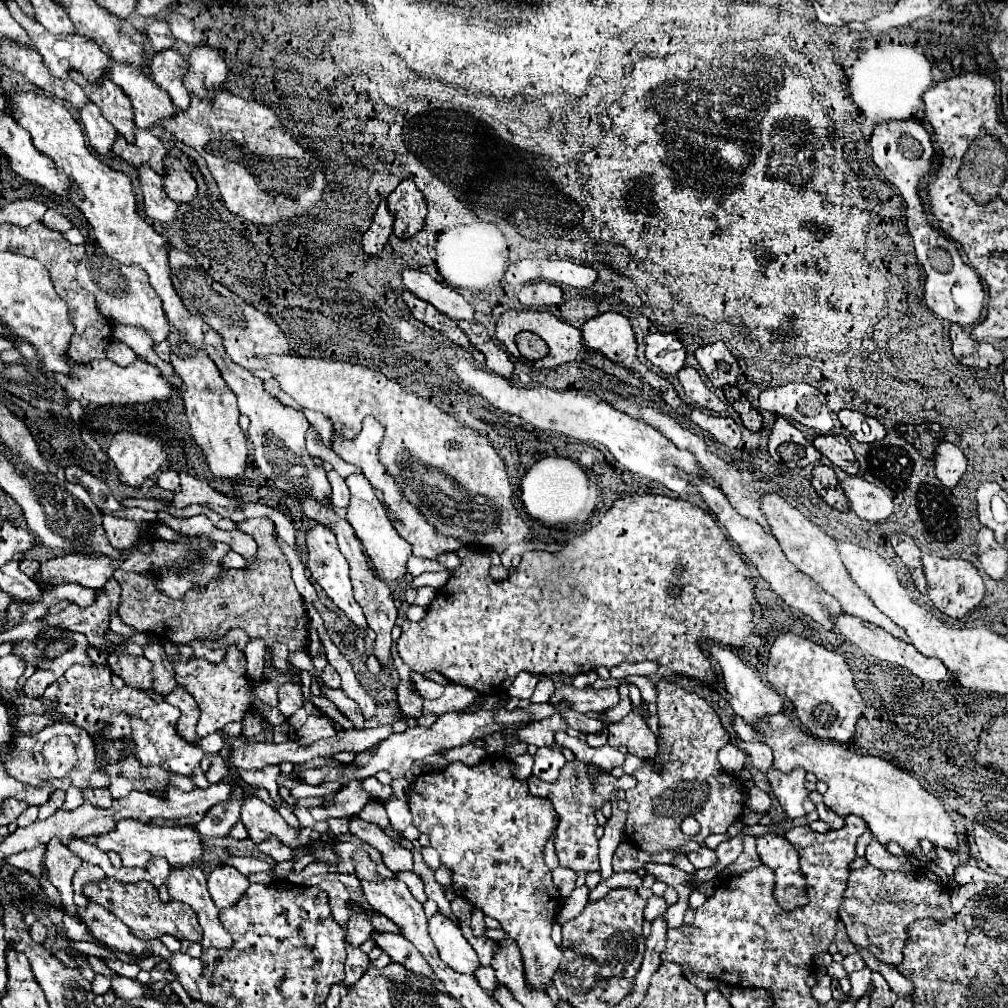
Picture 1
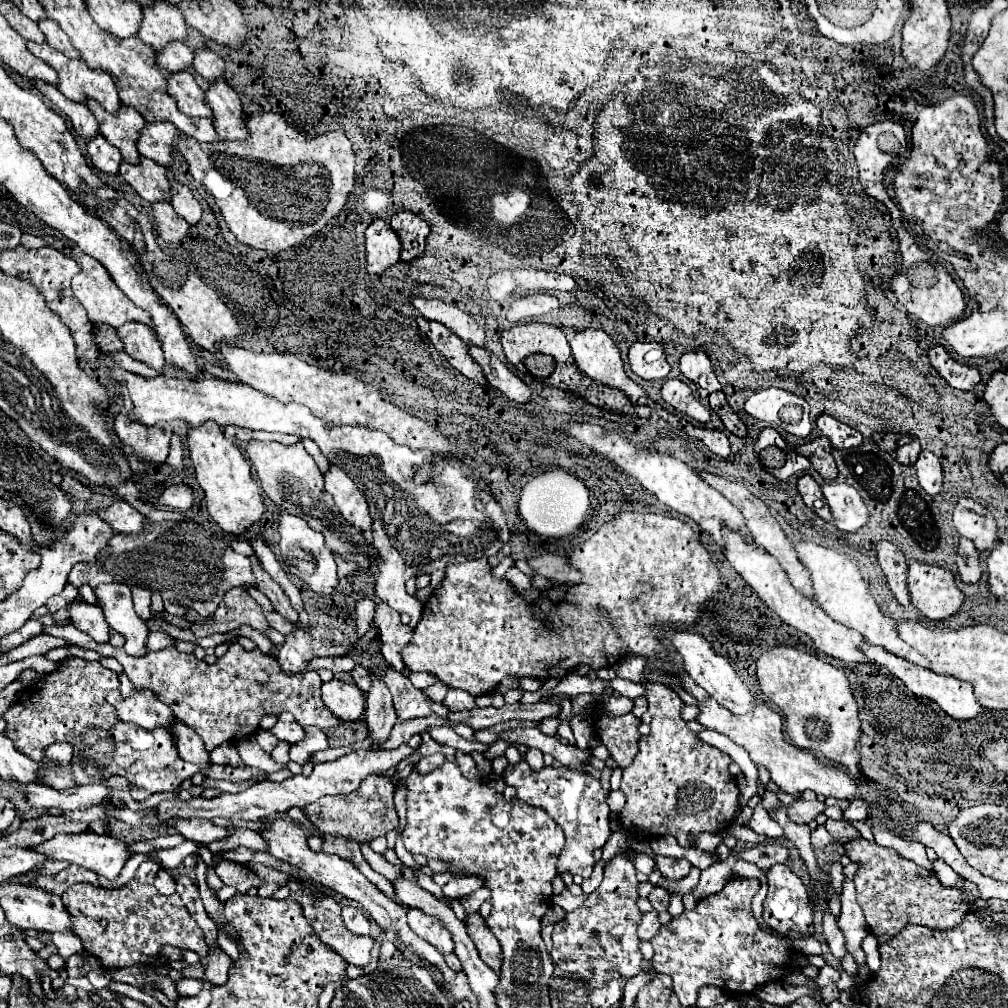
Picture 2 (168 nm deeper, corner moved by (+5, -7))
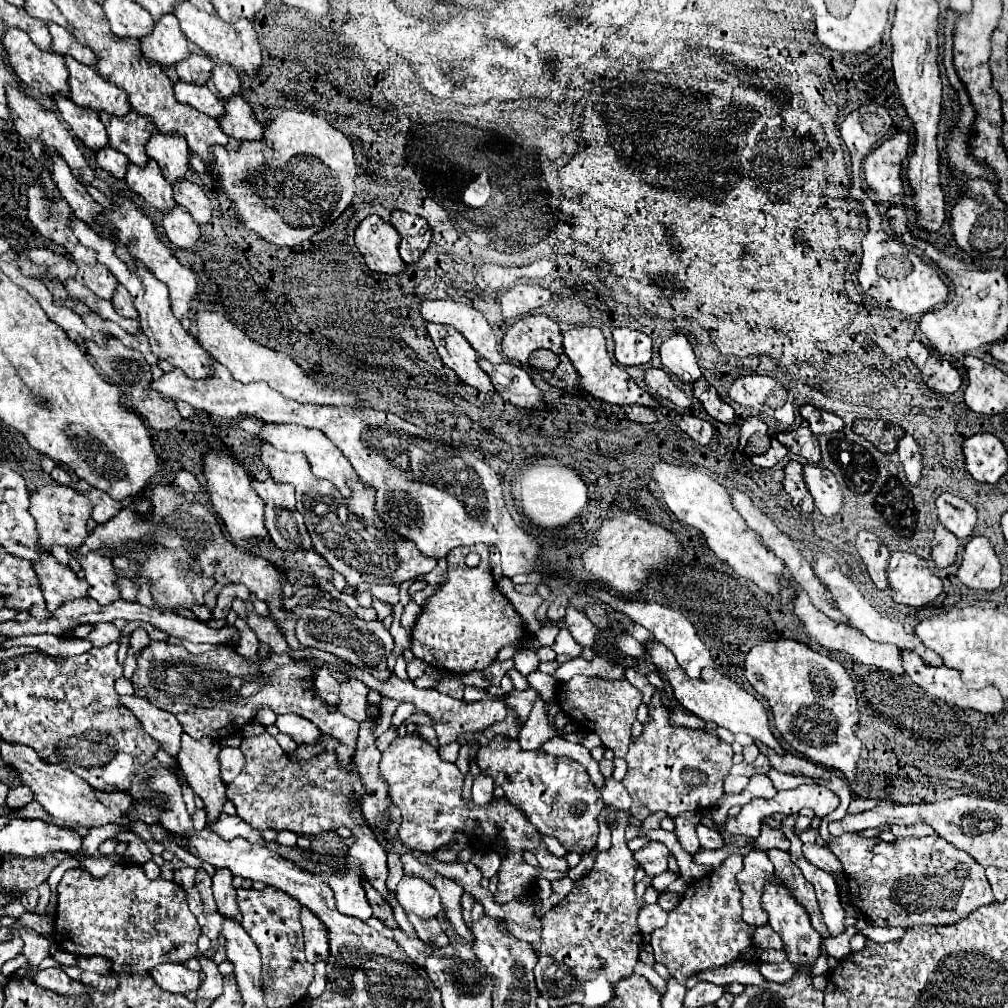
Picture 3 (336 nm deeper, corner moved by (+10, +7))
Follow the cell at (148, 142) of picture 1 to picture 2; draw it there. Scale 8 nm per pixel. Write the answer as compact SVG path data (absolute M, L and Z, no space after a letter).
M140 158L138 166L122 162L120 176L138 192L146 202L170 202L170 182L166 178L166 168Z

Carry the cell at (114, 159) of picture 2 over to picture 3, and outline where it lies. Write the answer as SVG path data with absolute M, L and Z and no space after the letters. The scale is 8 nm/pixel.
M103 146L103 150L97 150L97 162L103 170L111 172L117 178L125 176L125 168L127 168L127 158L125 154L119 154L119 150L111 148L111 146Z

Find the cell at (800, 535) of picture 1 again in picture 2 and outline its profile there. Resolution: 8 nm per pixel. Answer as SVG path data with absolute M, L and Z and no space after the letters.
M798 542L794 548L798 552L800 562L810 570L814 592L816 592L816 602L822 606L822 610L832 620L844 624L846 628L858 630L870 644L884 646L890 654L896 654L902 658L910 656L908 650L912 650L912 648L898 636L894 622L880 612L880 608L874 600L868 602L868 586L858 570L858 566L846 554L840 554L832 548L824 548L814 542Z

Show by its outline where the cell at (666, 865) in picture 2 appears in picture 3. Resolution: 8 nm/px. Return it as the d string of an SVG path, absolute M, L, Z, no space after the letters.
M649 842L645 848L635 852L635 860L645 868L647 874L657 876L667 870L667 860L671 852L663 842Z

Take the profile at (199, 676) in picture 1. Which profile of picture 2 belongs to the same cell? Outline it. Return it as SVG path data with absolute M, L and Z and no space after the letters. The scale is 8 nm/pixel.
M234 642L230 650L210 666L192 654L178 652L174 646L150 652L148 656L128 656L122 648L110 644L94 644L94 650L104 656L114 656L124 666L134 688L146 688L168 704L176 720L192 728L204 740L208 752L224 742L238 742L254 734L266 714L280 716L282 712L290 712L302 728L316 726L320 730L334 730L340 724L320 698L322 680L316 670L286 674L278 660L264 654L260 648L246 652Z

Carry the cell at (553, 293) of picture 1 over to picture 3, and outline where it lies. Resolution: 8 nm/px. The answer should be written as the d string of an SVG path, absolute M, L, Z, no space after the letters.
M519 284L507 290L501 298L501 310L505 318L525 316L543 306L551 298L551 292L537 284Z

